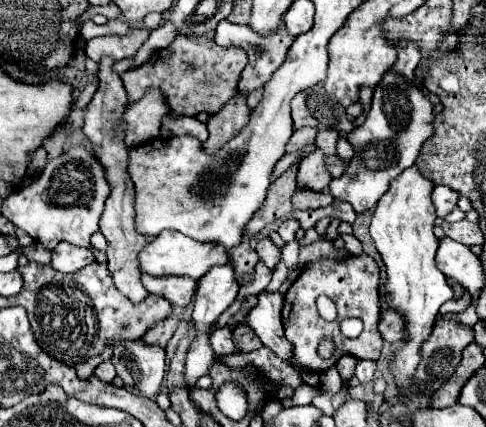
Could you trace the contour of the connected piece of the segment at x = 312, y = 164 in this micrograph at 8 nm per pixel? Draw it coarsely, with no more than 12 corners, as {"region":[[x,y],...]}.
{"region":[[316,146],[298,168],[298,186],[324,190],[332,176]]}

